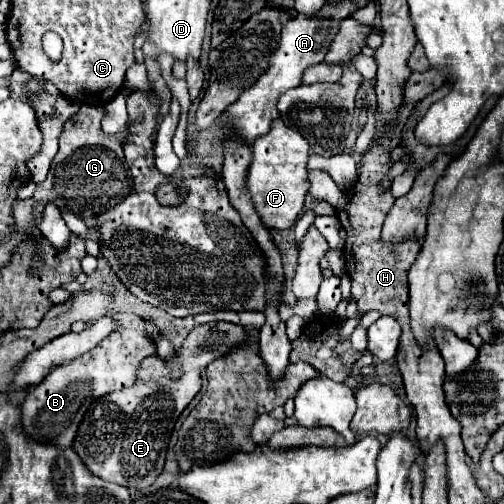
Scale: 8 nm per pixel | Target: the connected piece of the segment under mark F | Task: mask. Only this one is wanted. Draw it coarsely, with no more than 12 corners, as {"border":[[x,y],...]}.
{"border":[[276,119],[252,145],[246,191],[290,229],[308,191],[308,141]]}

